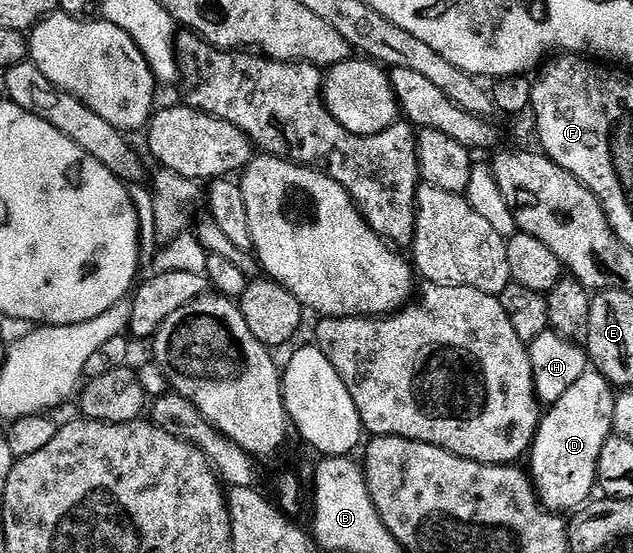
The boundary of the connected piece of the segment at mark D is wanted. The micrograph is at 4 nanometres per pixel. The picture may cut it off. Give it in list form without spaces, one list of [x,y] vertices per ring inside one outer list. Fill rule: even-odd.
[[[589,368],[577,382],[562,396],[562,400],[551,403],[546,413],[541,417],[540,427],[536,429],[536,439],[530,447],[532,458],[532,472],[530,481],[534,487],[540,506],[553,512],[576,512],[593,497],[592,489],[597,489],[596,469],[598,456],[602,452],[602,444],[613,437],[614,427],[612,417],[616,407],[617,395],[614,393],[612,383],[605,380],[594,368]]]

